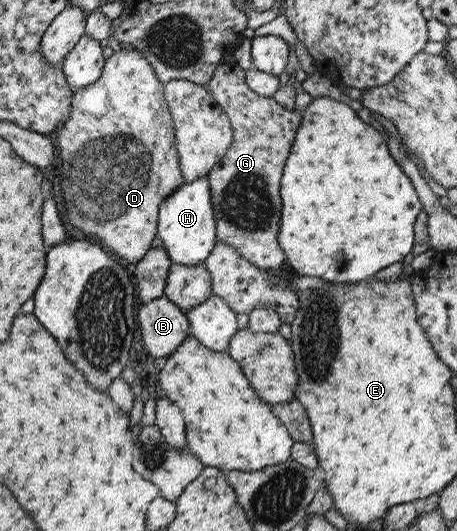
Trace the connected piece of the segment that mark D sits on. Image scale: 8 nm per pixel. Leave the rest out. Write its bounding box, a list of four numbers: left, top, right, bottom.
[52,45,184,267]

